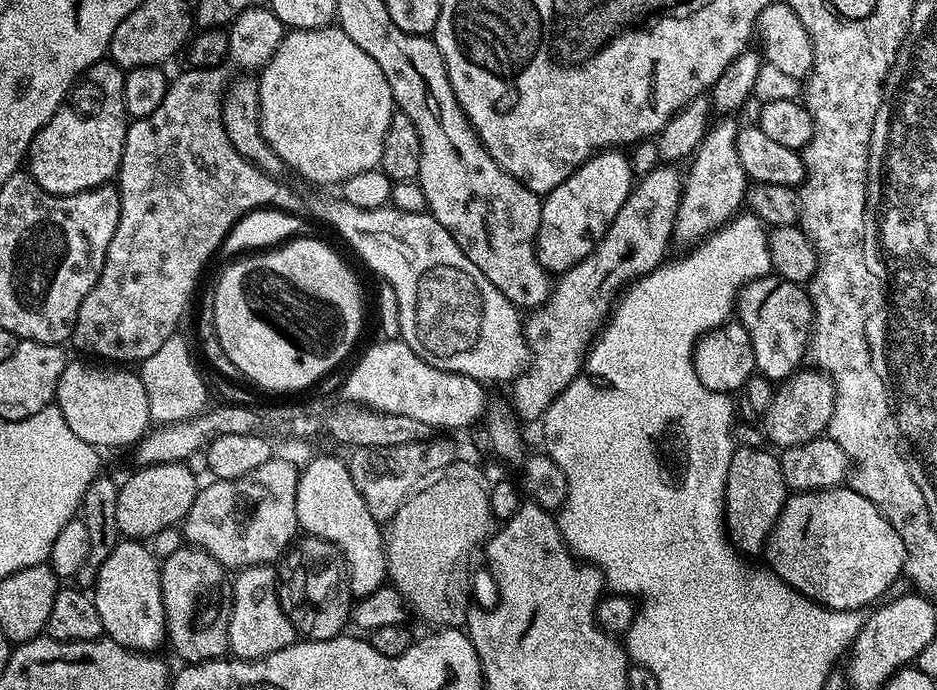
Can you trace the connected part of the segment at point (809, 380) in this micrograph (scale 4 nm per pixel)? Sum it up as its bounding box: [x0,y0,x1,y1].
[762,370,836,450]

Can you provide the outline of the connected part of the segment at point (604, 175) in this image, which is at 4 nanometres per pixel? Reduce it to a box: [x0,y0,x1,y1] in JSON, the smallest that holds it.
[536,150,634,274]

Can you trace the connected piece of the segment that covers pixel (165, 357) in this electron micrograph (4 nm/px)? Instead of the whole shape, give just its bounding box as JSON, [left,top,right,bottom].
[138,334,208,425]

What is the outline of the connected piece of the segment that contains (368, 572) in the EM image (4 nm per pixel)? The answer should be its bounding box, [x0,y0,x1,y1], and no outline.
[296,456,388,597]

